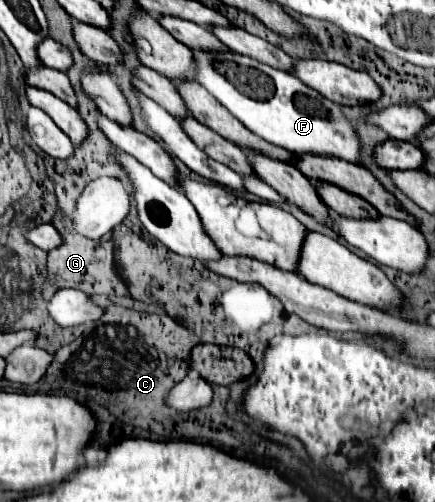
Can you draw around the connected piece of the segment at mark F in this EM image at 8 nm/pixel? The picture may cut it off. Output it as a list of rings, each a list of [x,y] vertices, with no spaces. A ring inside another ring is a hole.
[[[231,50],[191,52],[193,78],[247,130],[293,154],[329,154],[357,164],[357,128],[353,128],[353,122],[341,114],[335,102],[325,100],[319,92],[313,92],[313,88],[305,88],[305,84],[301,84],[295,76],[289,76],[289,72],[275,70],[255,58]]]

